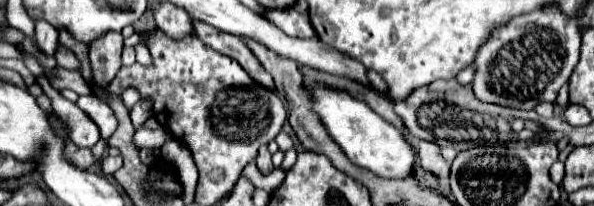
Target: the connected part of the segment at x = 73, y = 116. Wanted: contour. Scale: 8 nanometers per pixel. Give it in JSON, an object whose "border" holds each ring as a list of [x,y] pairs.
{"border":[[[42,73],[36,78],[36,82],[43,88],[43,92],[51,98],[55,114],[69,126],[69,138],[83,148],[93,148],[99,140],[99,128],[97,124],[71,100],[67,100],[59,90],[51,88],[47,78]]]}

